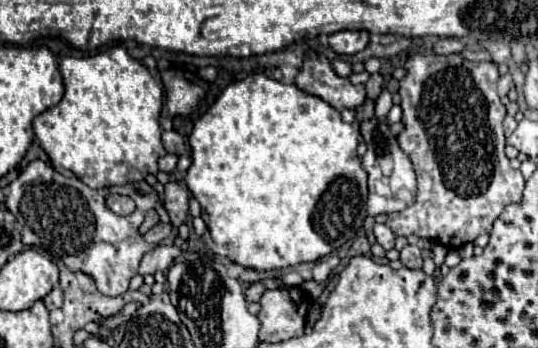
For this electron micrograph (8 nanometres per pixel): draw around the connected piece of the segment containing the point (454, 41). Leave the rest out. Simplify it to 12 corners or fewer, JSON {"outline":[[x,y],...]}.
{"outline":[[440,38],[434,44],[436,54],[456,54],[464,50],[458,38]]}

